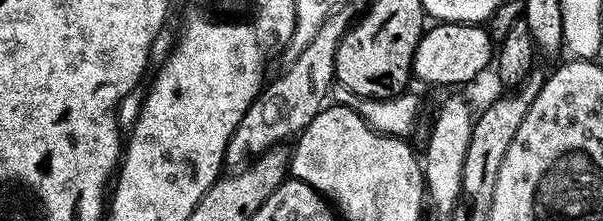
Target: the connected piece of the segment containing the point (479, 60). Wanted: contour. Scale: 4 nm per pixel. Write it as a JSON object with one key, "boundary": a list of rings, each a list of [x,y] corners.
{"boundary":[[[434,23],[426,27],[413,55],[413,76],[425,84],[469,84],[495,56],[495,40],[479,24]]]}

